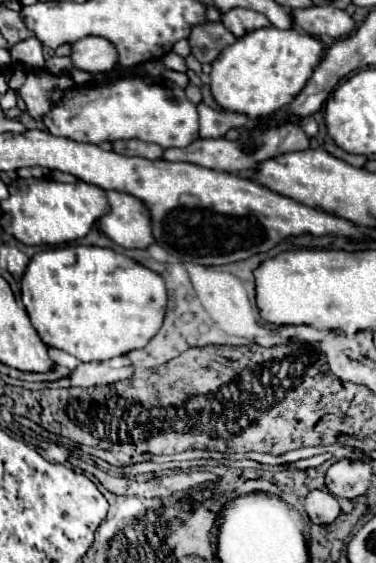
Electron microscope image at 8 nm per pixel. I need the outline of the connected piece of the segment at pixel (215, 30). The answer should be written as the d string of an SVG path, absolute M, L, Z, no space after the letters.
M204 22L192 28L188 42L196 60L214 62L226 46L236 42L236 38L222 26L222 22Z

